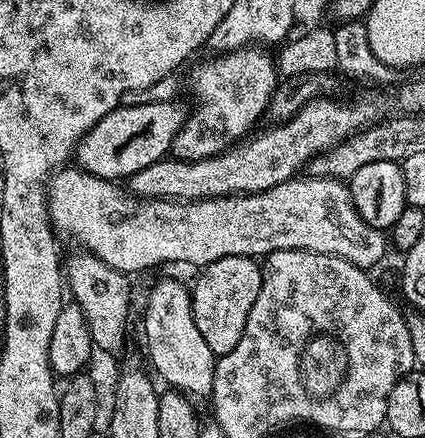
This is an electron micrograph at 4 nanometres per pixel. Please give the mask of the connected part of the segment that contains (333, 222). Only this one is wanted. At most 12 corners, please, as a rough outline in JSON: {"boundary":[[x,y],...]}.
{"boundary":[[76,165],[62,240],[111,269],[318,251],[373,269],[386,232],[342,180],[142,199]]}

